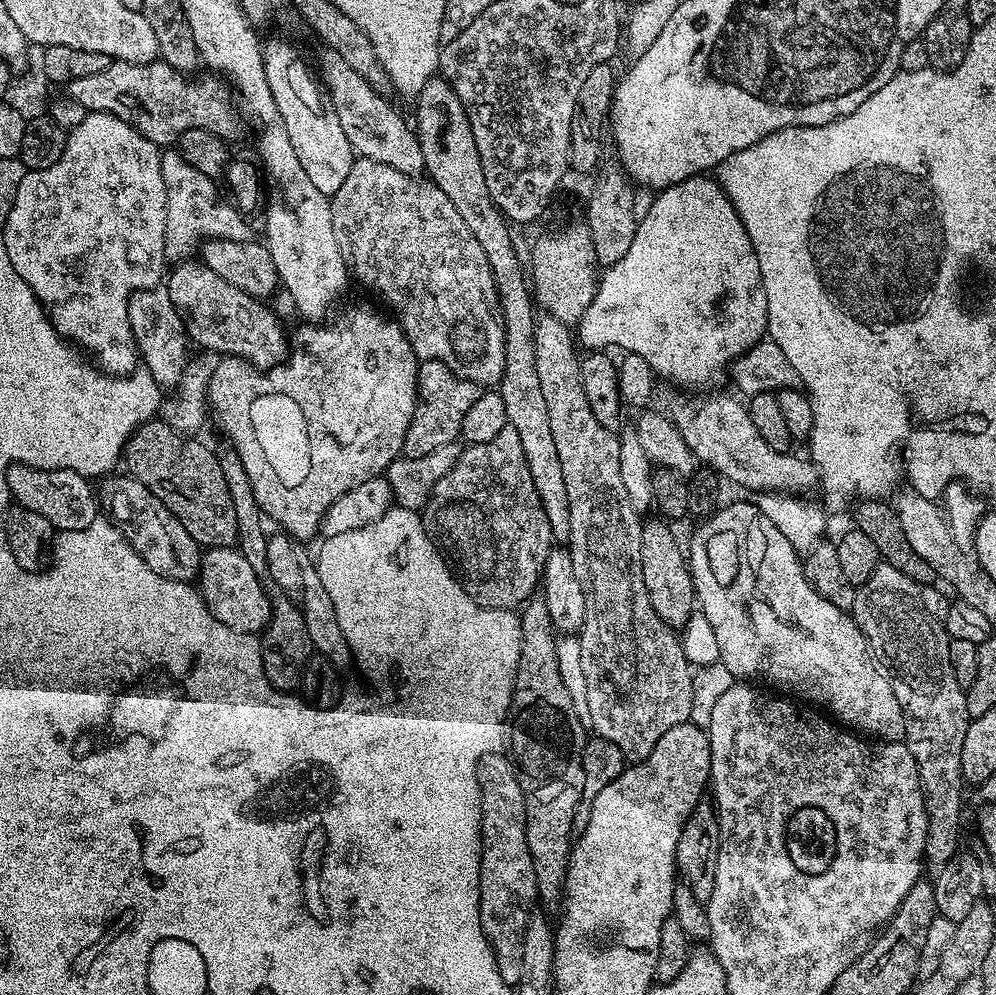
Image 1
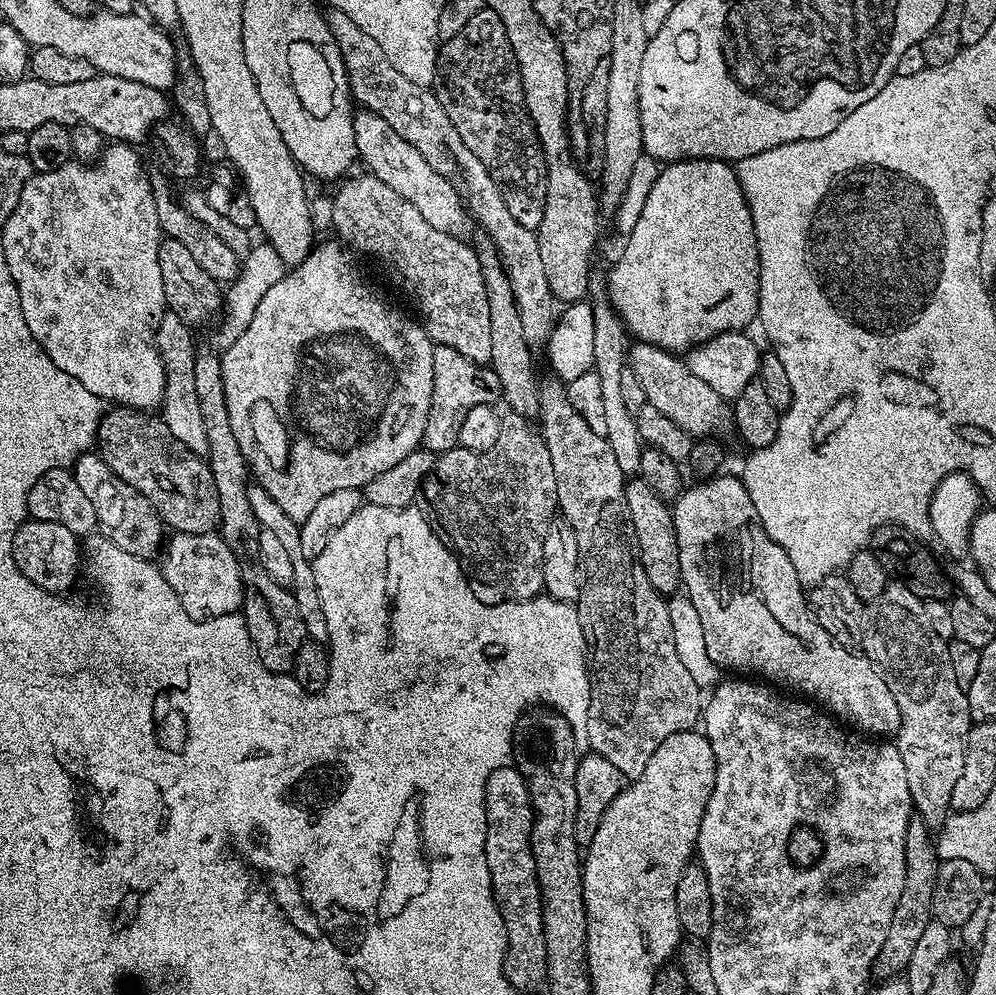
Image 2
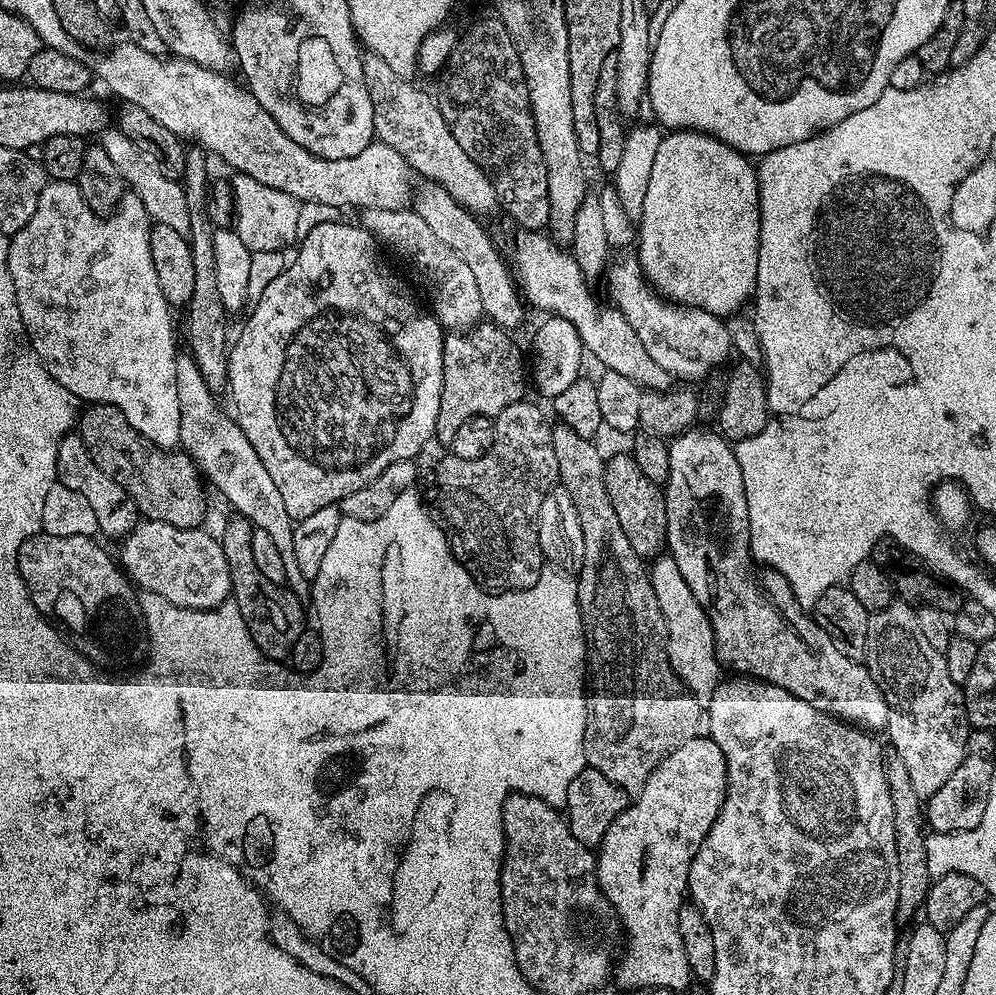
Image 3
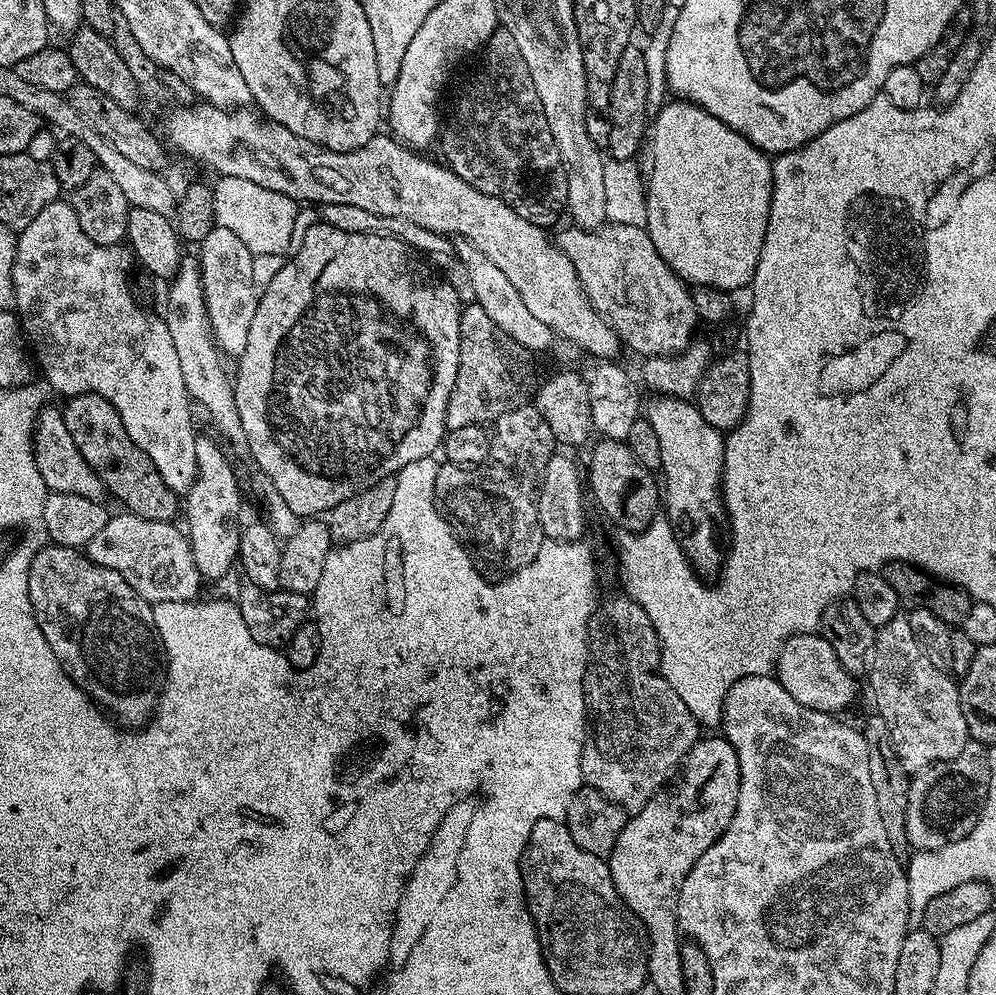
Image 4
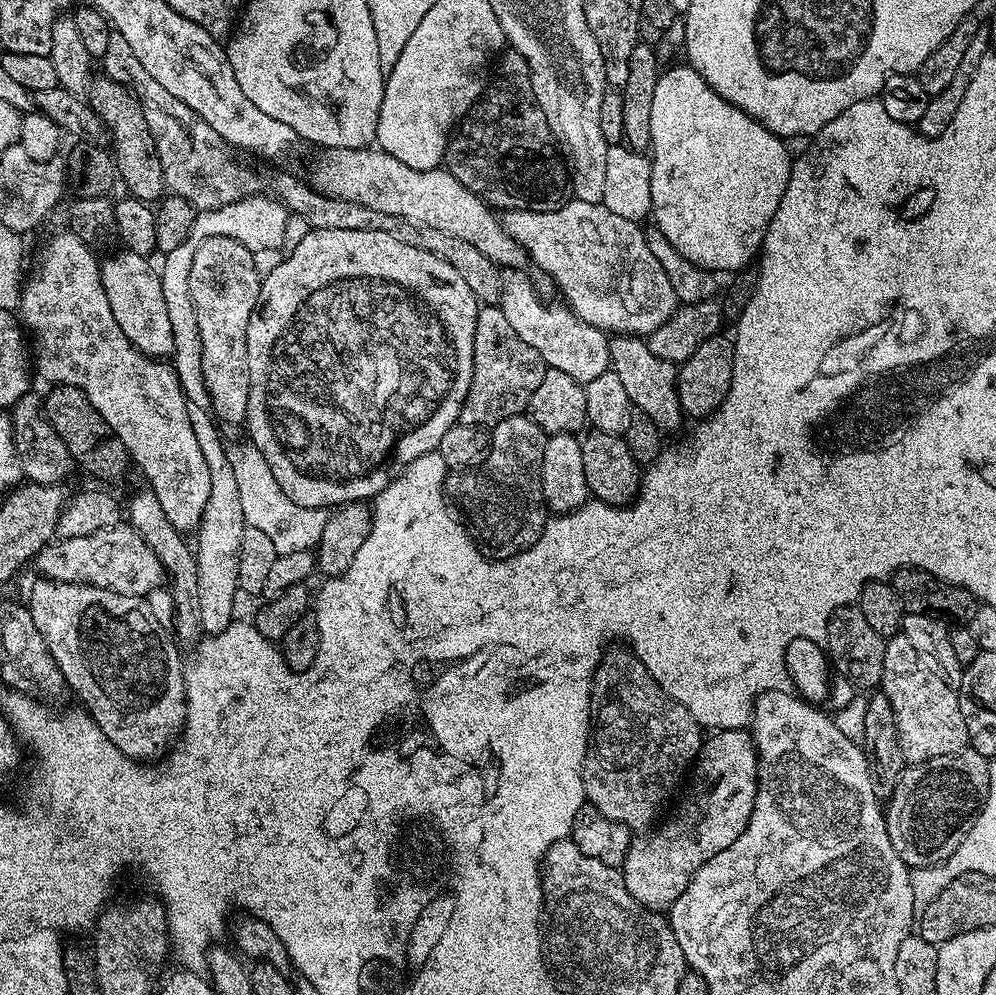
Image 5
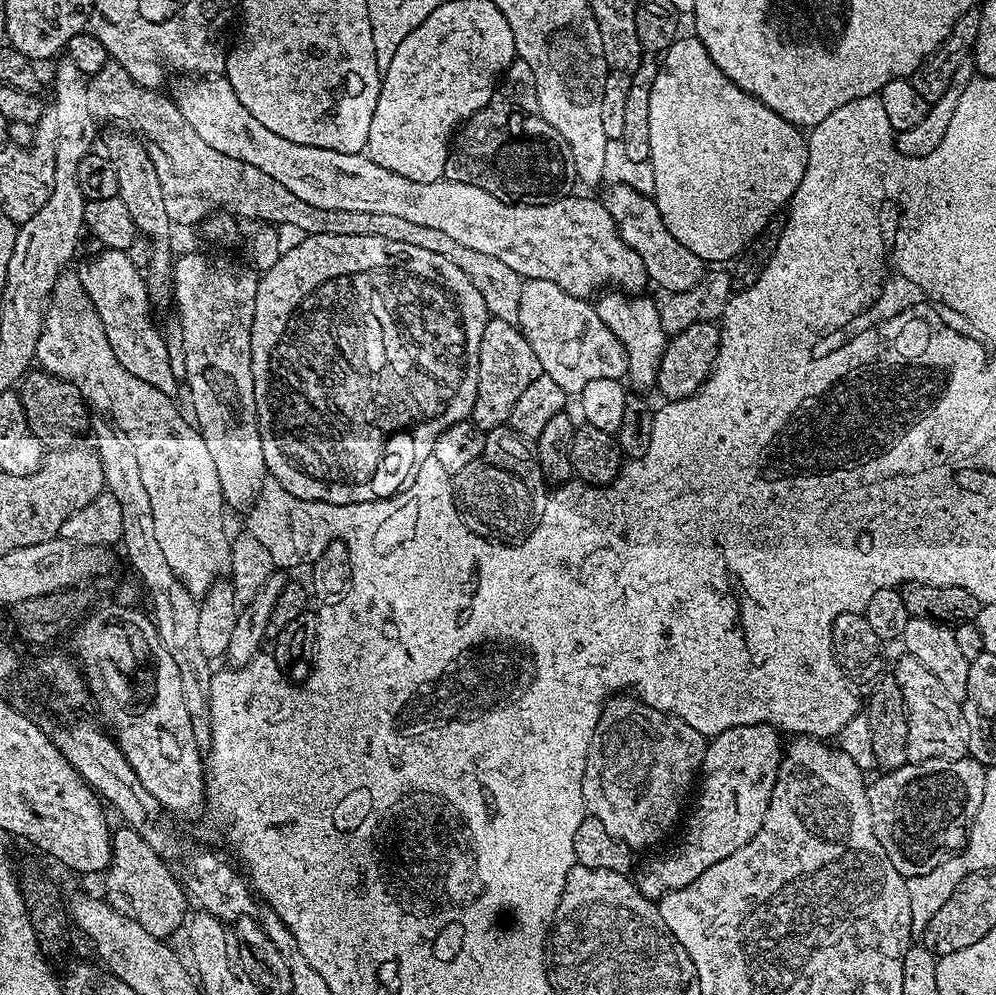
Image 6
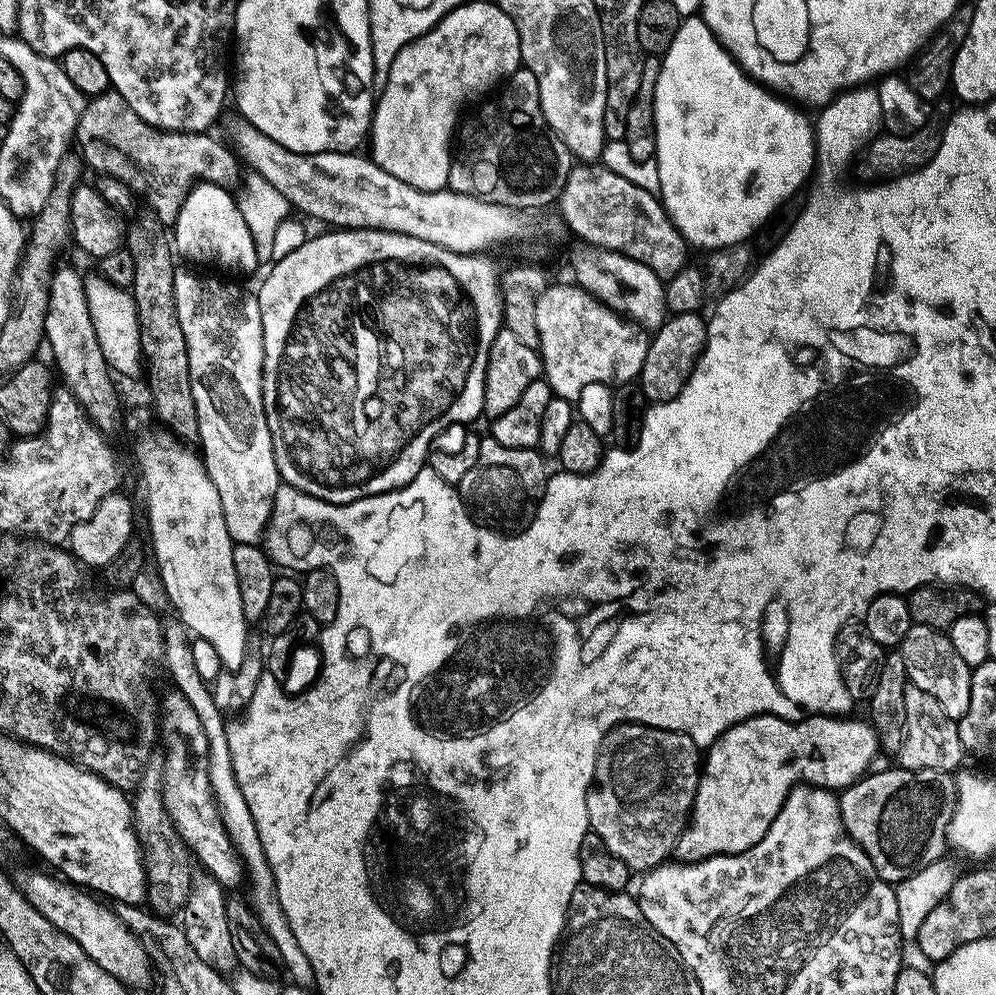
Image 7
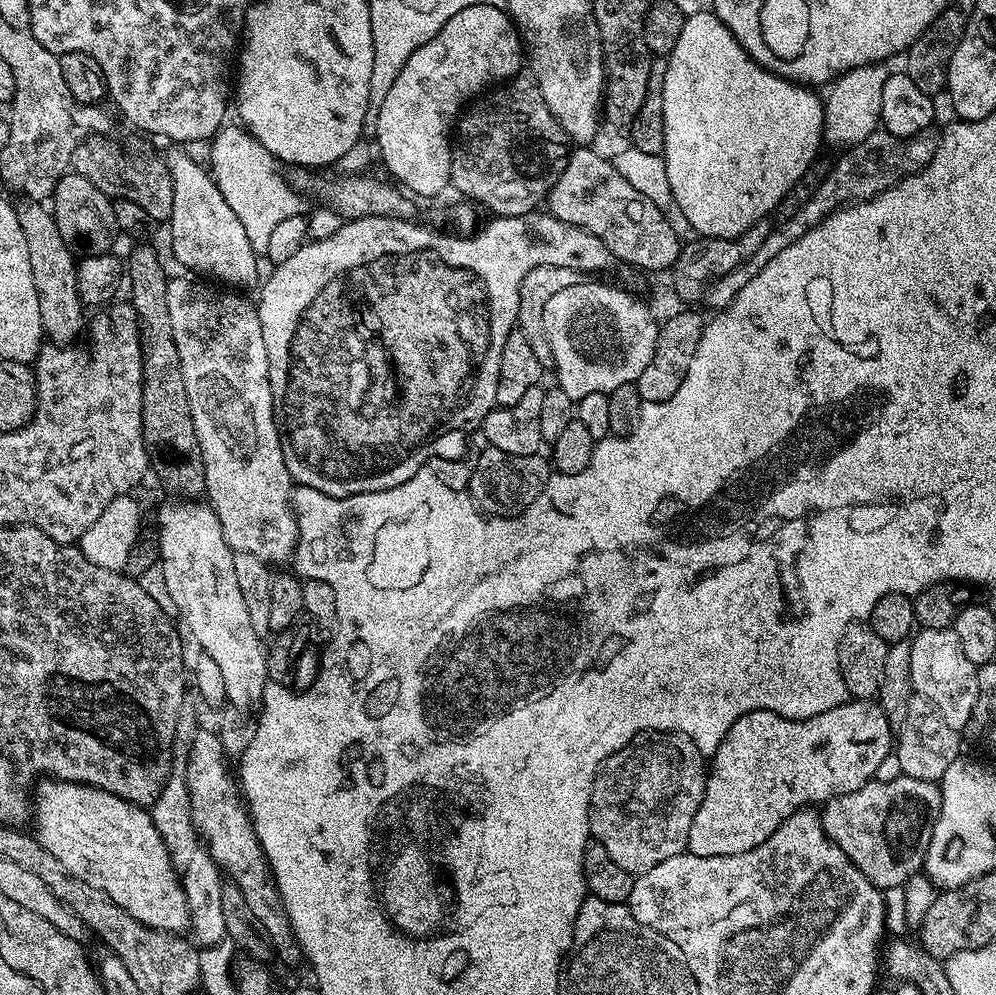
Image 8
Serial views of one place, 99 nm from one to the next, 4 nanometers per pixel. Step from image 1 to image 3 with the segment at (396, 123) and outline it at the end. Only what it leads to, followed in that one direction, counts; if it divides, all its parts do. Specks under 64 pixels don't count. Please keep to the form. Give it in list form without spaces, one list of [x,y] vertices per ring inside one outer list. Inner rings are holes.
[[[431,182],[423,186],[425,188],[421,192],[419,189],[415,193],[414,211],[422,218],[422,222],[426,222],[426,226],[430,226],[430,230],[434,230],[434,234],[438,234],[438,238],[442,238],[442,242],[446,242],[446,246],[450,246],[450,250],[454,250],[454,254],[458,254],[458,258],[462,258],[462,262],[466,262],[467,268],[474,274],[475,284],[478,285],[484,316],[505,330],[518,327],[524,320],[525,305],[522,303],[521,293],[514,283],[513,273],[506,260],[504,265],[499,250],[488,237],[487,230],[480,225],[483,223],[457,200],[450,198],[450,194],[446,194],[442,186]]]

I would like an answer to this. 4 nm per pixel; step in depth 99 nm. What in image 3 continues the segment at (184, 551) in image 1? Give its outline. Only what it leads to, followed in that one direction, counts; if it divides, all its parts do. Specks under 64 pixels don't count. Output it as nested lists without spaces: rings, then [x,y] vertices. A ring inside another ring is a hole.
[[[79,431],[69,432],[58,446],[56,479],[62,486],[70,486],[70,490],[78,490],[78,494],[82,494],[86,502],[90,502],[94,518],[98,518],[98,526],[103,535],[123,538],[136,527],[138,523],[136,504],[130,498],[130,494],[126,494],[126,490],[122,490],[122,486],[118,486],[114,478],[110,478],[110,474],[98,470],[94,458],[90,458],[86,450],[86,442],[82,442]]]

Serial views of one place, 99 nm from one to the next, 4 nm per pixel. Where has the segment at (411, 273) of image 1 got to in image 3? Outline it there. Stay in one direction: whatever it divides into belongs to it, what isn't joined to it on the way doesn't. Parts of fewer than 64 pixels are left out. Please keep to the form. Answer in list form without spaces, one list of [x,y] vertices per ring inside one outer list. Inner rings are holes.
[[[365,208],[362,216],[362,227],[376,237],[387,251],[389,248],[390,251],[397,252],[408,263],[409,270],[420,279],[421,286],[432,299],[430,311],[441,328],[464,332],[475,329],[481,323],[484,307],[482,298],[478,295],[478,285],[474,282],[474,274],[467,268],[466,262],[462,262],[462,258],[458,258],[458,254],[454,254],[454,250],[450,250],[450,246],[446,246],[446,242],[442,242],[442,238],[438,238],[430,226],[426,226],[426,222],[422,222],[417,212],[408,208]]]

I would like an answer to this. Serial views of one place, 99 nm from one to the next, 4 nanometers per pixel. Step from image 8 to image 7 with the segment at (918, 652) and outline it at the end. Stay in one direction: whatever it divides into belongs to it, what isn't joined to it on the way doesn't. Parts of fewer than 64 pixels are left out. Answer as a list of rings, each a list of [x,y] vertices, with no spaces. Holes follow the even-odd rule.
[[[912,624],[910,630],[906,630],[906,638],[898,646],[902,666],[906,666],[911,687],[918,690],[926,690],[930,698],[938,698],[938,706],[946,710],[946,714],[954,721],[960,721],[970,710],[970,682],[972,681],[972,669],[962,662],[961,656],[954,651],[950,643],[947,631]]]

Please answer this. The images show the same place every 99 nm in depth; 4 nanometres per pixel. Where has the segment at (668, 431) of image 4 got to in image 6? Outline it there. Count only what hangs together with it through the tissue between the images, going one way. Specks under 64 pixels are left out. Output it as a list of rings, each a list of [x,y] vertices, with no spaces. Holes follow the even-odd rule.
[[[608,290],[595,301],[594,307],[598,318],[602,318],[606,326],[610,326],[610,334],[614,334],[614,338],[618,338],[618,342],[622,342],[626,350],[628,355],[627,383],[636,390],[651,389],[656,383],[658,366],[662,362],[662,354],[670,339],[669,333],[665,332],[662,326],[657,301],[655,299],[652,301],[648,294],[628,295],[619,290]]]

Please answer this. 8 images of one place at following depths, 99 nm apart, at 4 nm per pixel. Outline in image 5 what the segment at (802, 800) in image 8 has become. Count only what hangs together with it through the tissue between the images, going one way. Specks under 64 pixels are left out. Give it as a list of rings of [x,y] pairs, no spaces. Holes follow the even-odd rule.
[[[726,728],[709,736],[712,737],[701,743],[694,761],[696,781],[684,808],[684,820],[661,823],[637,835],[622,865],[626,890],[651,912],[667,913],[703,864],[726,850],[746,830],[746,822],[750,822],[754,810],[758,758],[751,731]]]

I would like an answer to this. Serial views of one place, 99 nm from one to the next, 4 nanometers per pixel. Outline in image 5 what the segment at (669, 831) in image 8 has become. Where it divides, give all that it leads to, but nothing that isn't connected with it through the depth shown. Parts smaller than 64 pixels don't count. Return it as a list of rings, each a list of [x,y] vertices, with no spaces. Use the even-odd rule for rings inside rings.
[[[616,646],[613,652],[612,649],[605,651],[592,676],[592,697],[588,710],[590,731],[588,752],[584,755],[585,801],[602,810],[606,818],[622,822],[622,826],[633,830],[651,829],[657,823],[656,815],[660,807],[683,778],[684,771],[693,767],[700,752],[702,729],[699,722],[692,717],[690,710],[686,710],[686,706],[674,702],[674,698],[660,689],[636,653],[624,646]]]

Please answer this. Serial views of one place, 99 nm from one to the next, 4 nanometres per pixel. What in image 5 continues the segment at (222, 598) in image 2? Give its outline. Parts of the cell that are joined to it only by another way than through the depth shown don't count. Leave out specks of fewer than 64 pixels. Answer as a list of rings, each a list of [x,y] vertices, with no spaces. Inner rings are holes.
[[[127,522],[94,530],[94,534],[82,534],[82,538],[57,539],[34,557],[35,564],[40,571],[37,573],[45,580],[89,584],[127,596],[151,597],[166,580],[158,554],[150,550],[142,534]]]

